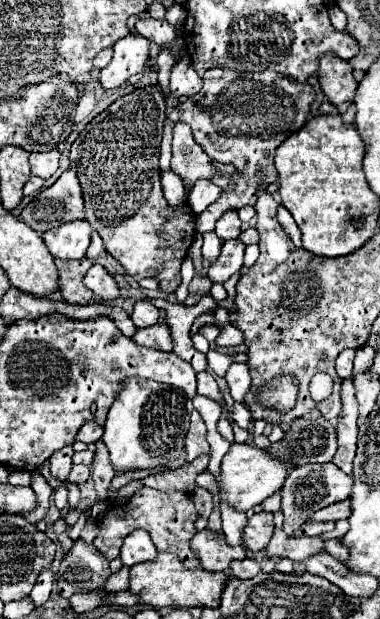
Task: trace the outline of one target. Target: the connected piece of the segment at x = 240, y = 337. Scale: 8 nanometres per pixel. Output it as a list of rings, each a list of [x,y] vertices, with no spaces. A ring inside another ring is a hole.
[[[227,324],[227,326],[223,328],[223,332],[221,332],[221,336],[215,340],[215,344],[221,346],[221,348],[229,348],[229,346],[239,346],[239,344],[243,344],[243,340],[245,340],[245,334],[243,334],[237,326]]]

